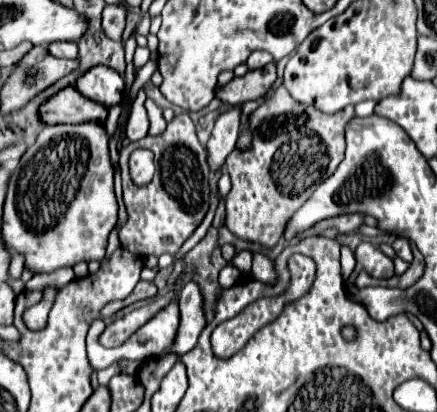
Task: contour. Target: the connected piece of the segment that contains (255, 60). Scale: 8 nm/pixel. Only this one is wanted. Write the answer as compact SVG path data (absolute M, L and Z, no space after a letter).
M254 51L250 57L248 57L248 61L246 61L246 65L248 65L248 69L252 71L252 69L262 69L264 65L268 65L268 63L272 63L274 59L266 53L266 51Z

